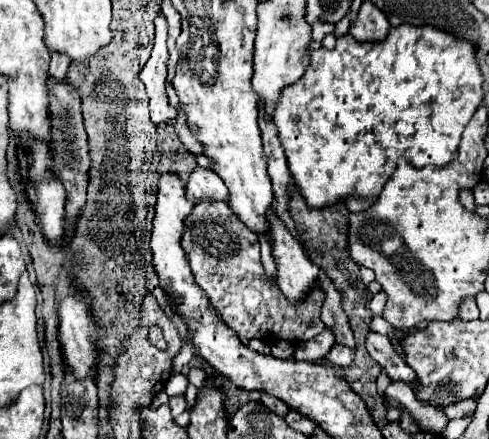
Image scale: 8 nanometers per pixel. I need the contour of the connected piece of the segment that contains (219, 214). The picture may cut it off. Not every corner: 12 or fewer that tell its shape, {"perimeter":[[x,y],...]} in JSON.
{"perimeter":[[197,202],[181,246],[243,344],[325,328],[315,286],[291,306],[227,202]]}

